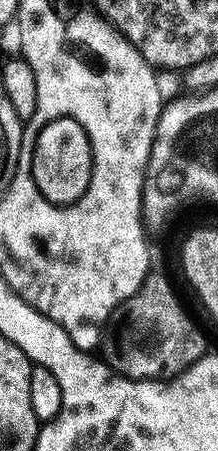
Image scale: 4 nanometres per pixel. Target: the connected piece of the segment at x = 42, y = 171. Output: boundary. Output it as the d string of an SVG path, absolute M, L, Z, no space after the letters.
M54 121L54 125L44 125L42 129L32 129L38 135L32 137L28 177L38 191L40 199L68 201L68 207L82 203L88 197L96 175L96 151L88 151L88 125L76 125L72 121Z

